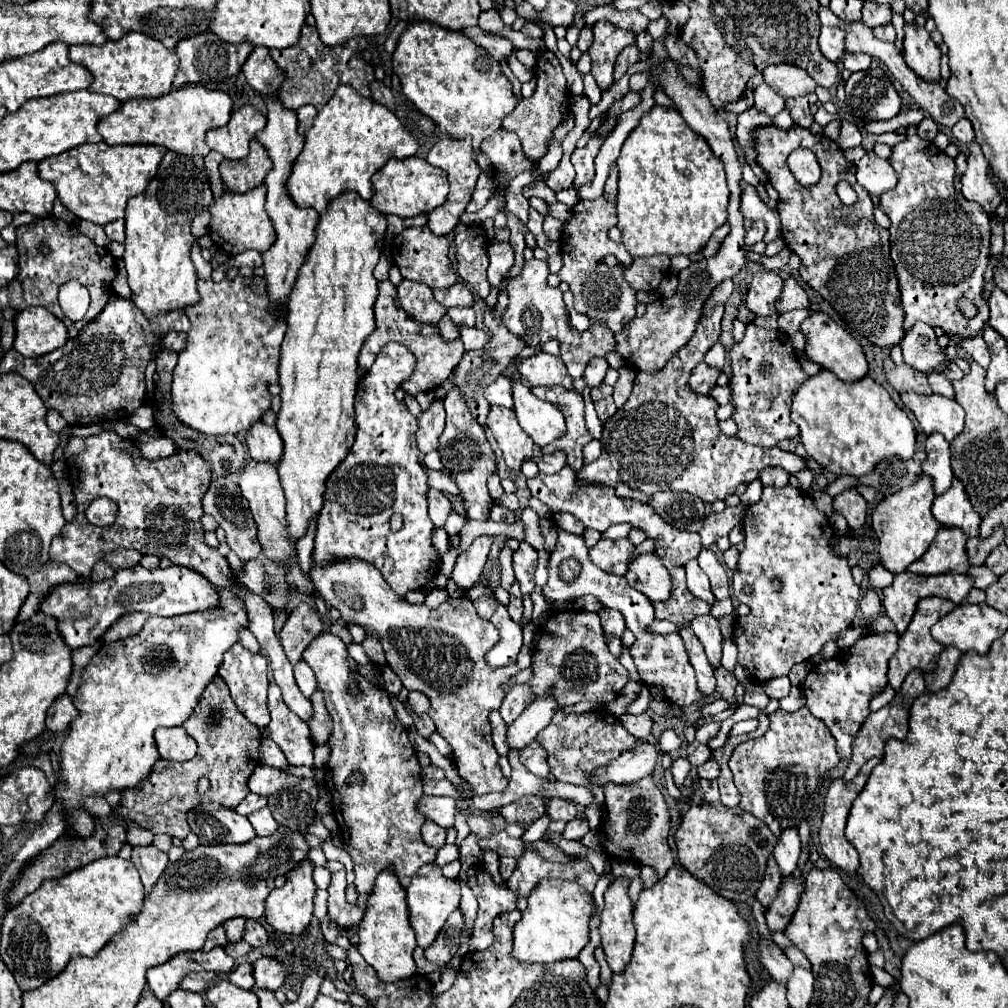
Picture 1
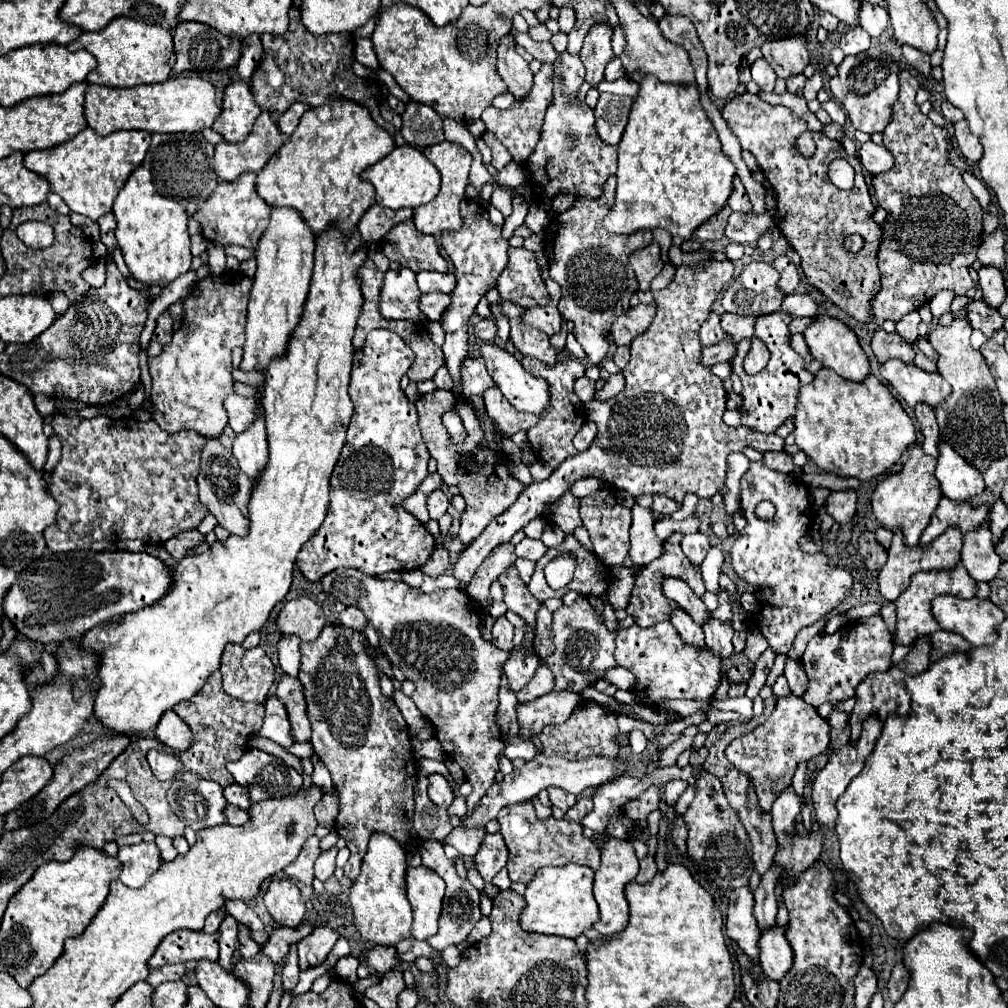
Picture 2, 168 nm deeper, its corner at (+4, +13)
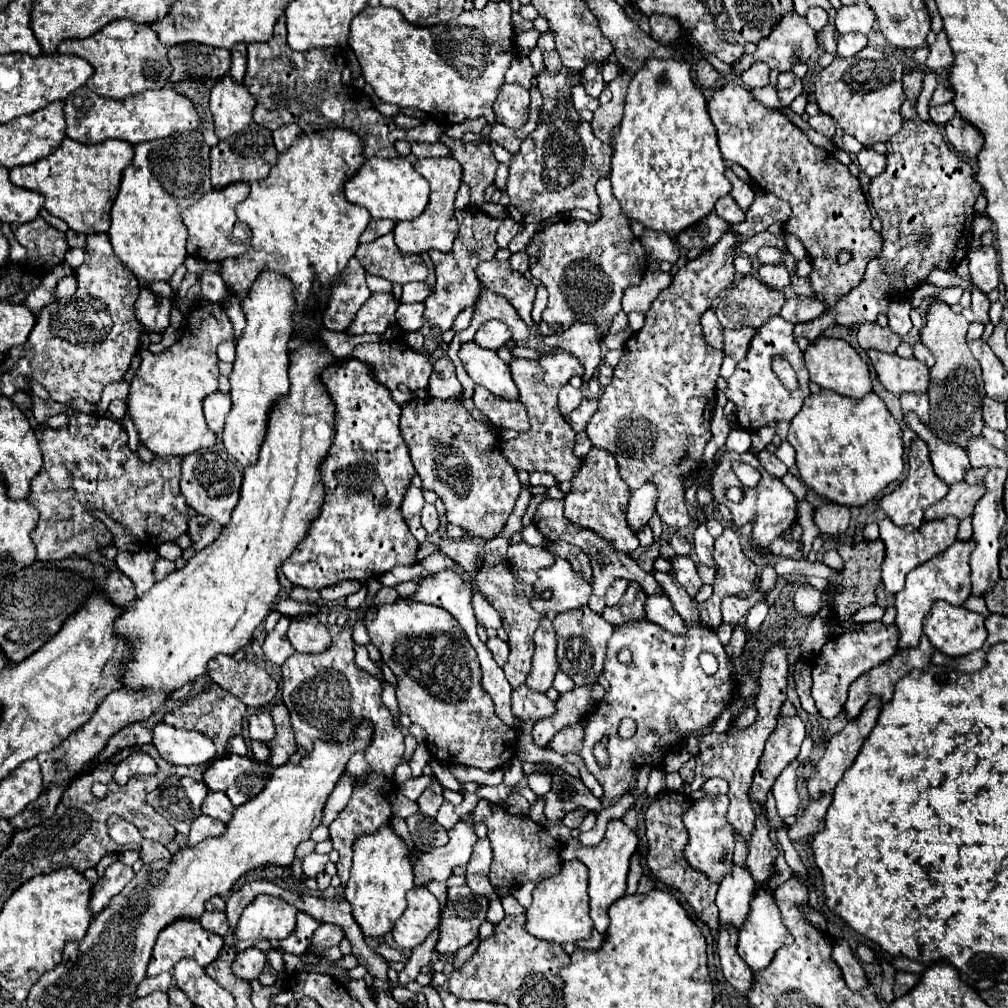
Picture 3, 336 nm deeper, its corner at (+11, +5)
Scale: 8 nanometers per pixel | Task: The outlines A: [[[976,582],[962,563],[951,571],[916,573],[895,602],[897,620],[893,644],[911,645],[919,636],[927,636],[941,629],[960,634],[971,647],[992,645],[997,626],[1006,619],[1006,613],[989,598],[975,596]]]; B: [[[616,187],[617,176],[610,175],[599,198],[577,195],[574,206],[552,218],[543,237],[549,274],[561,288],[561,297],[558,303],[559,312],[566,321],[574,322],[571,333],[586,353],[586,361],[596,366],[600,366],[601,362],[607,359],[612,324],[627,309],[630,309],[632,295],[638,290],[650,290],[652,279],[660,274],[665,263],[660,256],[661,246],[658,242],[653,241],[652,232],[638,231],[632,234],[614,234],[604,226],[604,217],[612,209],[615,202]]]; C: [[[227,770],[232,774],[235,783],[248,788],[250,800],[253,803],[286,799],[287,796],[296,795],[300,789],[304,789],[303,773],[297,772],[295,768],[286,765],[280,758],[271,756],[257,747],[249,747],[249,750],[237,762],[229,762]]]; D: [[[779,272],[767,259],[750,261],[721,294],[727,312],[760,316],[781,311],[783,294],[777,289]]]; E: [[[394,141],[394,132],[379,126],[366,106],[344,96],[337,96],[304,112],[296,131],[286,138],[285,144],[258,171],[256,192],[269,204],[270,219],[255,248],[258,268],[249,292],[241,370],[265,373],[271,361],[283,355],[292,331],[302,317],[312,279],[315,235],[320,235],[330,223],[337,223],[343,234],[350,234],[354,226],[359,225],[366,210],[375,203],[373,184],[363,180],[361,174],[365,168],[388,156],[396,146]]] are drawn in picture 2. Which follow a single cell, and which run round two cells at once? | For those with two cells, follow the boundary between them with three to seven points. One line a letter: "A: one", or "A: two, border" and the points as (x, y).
A: two, border (974, 596), (964, 598), (951, 594), (938, 595), (930, 603), (930, 611), (940, 628)
B: two, border (652, 240), (650, 243), (637, 248), (627, 258), (639, 289)
C: one
D: one
E: two, border (269, 205), (294, 207), (301, 213), (314, 235)

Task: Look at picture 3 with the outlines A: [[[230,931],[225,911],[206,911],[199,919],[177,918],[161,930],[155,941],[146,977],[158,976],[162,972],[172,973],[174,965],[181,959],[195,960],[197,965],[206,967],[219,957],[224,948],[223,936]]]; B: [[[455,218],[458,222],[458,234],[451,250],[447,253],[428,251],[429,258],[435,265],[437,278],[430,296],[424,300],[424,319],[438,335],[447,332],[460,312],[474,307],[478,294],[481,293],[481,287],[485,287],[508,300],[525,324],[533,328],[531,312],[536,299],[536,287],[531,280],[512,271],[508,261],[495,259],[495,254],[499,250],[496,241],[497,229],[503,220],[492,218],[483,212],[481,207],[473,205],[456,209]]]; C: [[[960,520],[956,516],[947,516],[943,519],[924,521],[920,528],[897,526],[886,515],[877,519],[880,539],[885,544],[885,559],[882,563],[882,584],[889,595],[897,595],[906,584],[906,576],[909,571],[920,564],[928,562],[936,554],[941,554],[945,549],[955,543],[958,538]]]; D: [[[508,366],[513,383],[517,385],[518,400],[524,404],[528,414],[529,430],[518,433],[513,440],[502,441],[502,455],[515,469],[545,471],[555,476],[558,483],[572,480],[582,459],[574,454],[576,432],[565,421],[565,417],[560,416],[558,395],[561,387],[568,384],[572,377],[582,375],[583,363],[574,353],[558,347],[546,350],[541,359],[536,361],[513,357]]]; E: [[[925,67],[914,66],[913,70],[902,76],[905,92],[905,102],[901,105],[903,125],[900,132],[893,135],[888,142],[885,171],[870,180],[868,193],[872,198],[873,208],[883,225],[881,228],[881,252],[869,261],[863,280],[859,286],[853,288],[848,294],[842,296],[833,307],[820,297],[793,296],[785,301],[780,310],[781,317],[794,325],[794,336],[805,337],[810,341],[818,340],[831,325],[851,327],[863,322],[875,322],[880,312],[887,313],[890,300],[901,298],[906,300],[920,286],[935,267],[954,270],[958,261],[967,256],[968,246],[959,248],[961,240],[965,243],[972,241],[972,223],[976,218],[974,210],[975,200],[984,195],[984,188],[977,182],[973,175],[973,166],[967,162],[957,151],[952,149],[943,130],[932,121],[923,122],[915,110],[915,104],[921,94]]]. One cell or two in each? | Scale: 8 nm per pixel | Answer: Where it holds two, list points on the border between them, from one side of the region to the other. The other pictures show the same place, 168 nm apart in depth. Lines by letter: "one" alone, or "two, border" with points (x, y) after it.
A: two, border (198, 919), (205, 928), (222, 936)
B: two, border (494, 259), (481, 261), (474, 268), (474, 274), (482, 286)
C: one
D: one
E: two, border (829, 306), (815, 319), (798, 322), (794, 325)

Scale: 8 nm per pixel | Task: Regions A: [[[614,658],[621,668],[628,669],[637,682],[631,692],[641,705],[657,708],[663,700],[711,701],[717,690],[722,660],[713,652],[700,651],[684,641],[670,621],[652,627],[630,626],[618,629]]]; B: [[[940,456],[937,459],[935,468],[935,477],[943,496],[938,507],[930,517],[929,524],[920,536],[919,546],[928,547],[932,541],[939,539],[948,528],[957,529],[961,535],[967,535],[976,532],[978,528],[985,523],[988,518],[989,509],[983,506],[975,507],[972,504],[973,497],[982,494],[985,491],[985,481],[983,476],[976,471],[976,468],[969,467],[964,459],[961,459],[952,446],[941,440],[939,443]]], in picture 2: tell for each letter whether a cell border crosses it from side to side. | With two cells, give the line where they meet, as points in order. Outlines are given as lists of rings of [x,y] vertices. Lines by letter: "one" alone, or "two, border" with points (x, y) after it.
A: one
B: two, border (943, 497), (952, 501), (971, 503)

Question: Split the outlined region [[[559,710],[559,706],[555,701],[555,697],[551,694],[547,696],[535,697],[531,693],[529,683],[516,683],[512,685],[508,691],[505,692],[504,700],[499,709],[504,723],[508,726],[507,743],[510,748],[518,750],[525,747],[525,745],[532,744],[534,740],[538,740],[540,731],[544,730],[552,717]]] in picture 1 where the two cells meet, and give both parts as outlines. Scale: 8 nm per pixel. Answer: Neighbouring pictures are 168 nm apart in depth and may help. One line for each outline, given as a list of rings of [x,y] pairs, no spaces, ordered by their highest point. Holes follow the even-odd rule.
[[[516,683],[505,692],[504,700],[499,709],[504,723],[507,726],[513,723],[519,715],[532,704],[535,695],[531,693],[529,683]]]
[[[551,694],[535,697],[532,704],[528,705],[528,708],[508,726],[509,747],[520,750],[538,740],[540,731],[551,723],[552,717],[558,710],[559,706]]]

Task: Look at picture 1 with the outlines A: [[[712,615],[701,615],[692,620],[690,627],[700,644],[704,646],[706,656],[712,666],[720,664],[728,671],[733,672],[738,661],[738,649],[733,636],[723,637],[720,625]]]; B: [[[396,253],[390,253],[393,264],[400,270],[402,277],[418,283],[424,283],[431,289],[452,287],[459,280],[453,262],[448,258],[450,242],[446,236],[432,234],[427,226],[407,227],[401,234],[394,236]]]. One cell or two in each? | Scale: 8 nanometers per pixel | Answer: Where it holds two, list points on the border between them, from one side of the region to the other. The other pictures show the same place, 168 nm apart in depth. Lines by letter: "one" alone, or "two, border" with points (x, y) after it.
A: two, border (723, 637), (721, 643), (722, 652), (720, 654), (721, 663)
B: one

